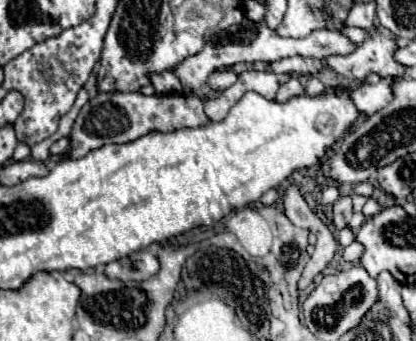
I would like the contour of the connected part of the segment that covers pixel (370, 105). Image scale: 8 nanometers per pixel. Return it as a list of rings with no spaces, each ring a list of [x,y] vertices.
[[[380,80],[378,84],[370,86],[360,86],[358,90],[352,92],[352,102],[358,110],[360,116],[372,116],[378,110],[382,110],[390,102],[390,92],[392,92],[392,80]]]

